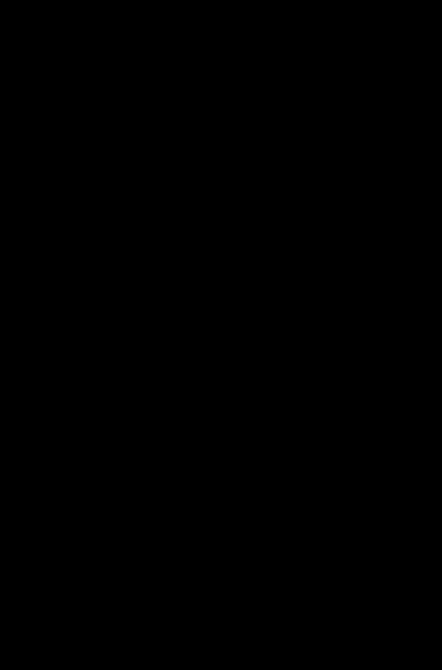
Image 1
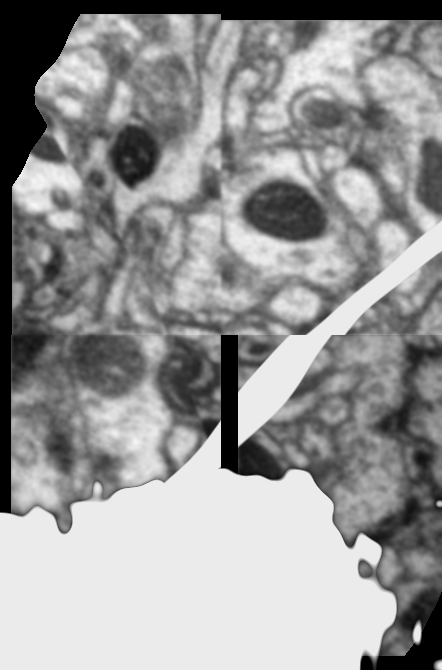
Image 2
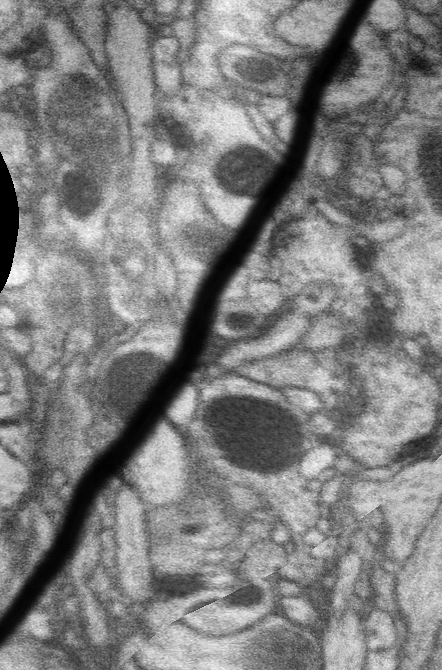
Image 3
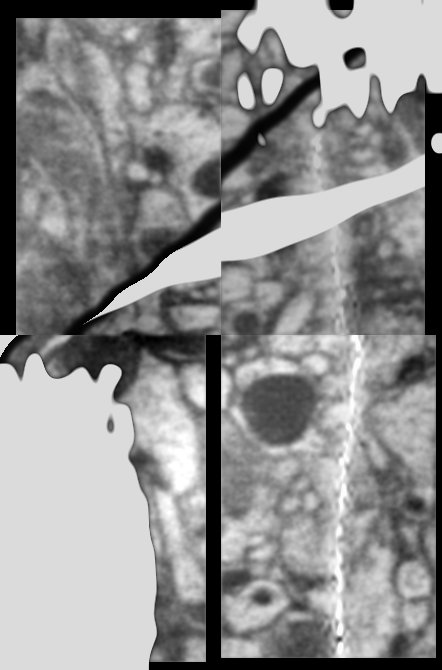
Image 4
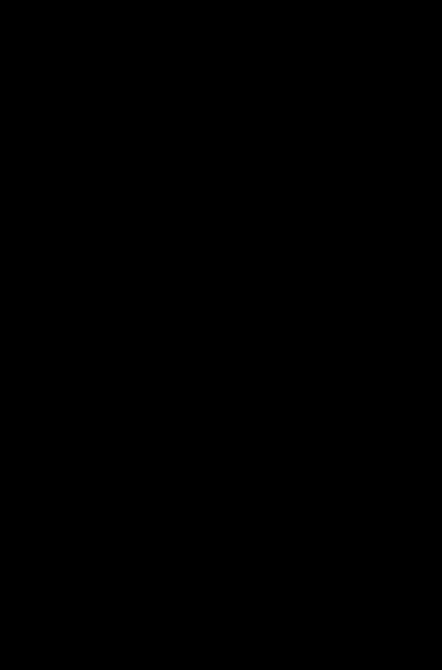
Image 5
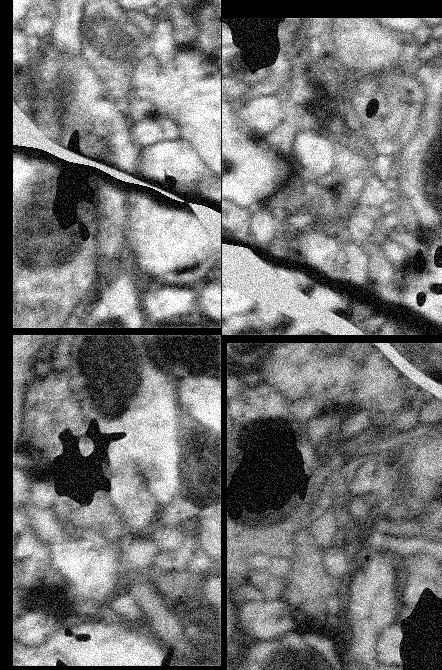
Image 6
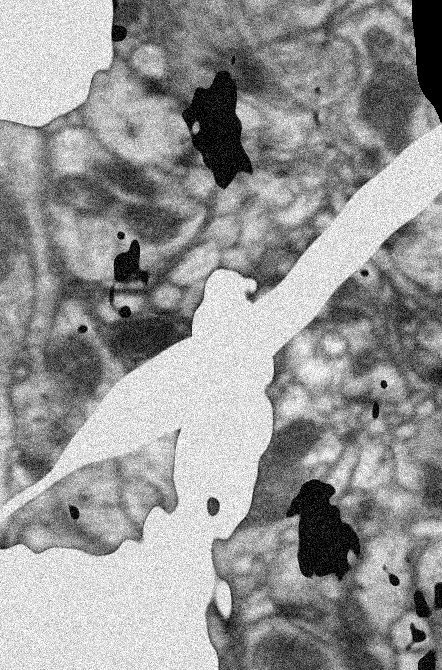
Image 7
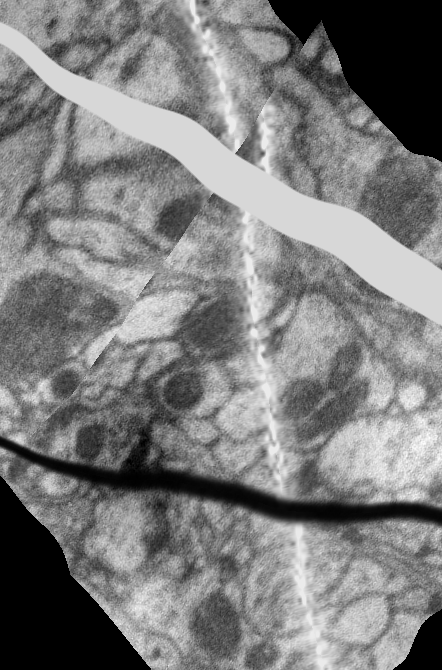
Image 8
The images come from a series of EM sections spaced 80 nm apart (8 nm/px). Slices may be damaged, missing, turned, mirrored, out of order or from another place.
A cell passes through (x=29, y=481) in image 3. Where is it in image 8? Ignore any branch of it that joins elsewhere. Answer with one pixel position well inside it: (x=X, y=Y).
(x=268, y=46)

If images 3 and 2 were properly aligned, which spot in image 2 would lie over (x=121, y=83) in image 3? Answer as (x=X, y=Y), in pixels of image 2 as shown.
(x=211, y=85)

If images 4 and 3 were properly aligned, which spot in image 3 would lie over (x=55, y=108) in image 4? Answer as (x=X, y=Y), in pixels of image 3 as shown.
(x=87, y=91)

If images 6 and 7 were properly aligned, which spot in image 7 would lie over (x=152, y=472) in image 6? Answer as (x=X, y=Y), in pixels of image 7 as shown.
(x=169, y=501)

